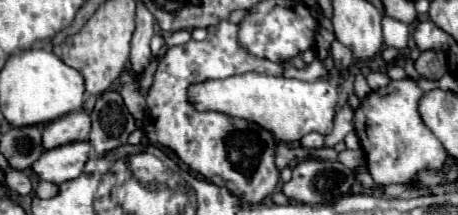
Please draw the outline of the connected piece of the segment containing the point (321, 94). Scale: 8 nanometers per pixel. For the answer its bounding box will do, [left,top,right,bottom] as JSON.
[187,73,337,143]

